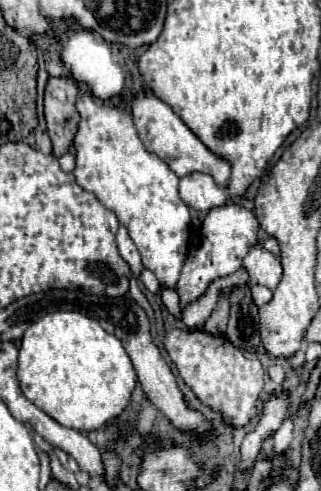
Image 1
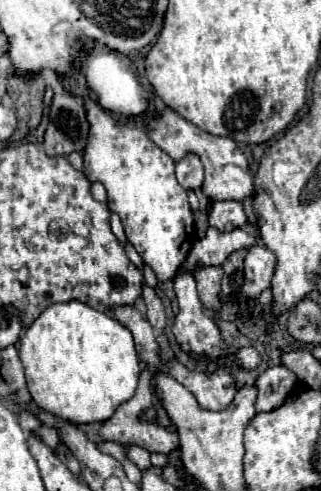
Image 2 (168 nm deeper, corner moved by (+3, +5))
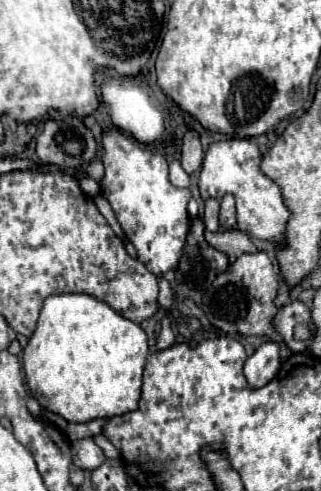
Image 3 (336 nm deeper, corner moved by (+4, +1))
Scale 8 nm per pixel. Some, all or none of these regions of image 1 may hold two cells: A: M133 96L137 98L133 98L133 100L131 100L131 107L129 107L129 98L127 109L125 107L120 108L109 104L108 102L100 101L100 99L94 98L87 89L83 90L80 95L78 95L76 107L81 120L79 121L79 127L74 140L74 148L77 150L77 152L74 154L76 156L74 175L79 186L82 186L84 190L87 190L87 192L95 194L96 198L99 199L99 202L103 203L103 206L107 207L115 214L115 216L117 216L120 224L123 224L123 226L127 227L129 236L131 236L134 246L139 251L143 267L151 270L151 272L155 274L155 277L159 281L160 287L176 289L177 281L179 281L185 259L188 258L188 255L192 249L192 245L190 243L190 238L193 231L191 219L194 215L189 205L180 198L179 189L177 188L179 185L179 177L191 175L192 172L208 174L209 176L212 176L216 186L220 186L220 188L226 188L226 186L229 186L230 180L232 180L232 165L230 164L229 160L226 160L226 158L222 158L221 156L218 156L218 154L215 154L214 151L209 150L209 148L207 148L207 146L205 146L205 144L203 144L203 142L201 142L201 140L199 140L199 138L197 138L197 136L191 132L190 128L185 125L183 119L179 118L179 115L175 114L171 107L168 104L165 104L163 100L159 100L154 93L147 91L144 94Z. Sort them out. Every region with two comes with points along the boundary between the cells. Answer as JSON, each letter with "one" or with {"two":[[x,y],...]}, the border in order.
{"A":{"two":[[128,109],[142,143],[156,153],[178,177]]}}

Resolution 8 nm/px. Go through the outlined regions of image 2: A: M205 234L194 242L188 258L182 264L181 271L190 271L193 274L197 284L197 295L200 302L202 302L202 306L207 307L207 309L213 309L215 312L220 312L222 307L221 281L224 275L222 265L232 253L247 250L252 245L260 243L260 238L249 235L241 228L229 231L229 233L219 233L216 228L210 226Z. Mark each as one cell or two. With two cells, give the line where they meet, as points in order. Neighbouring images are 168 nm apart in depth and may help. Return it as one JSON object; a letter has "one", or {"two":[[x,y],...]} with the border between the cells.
{"A":{"two":[[221,266],[200,265],[193,274]]}}

